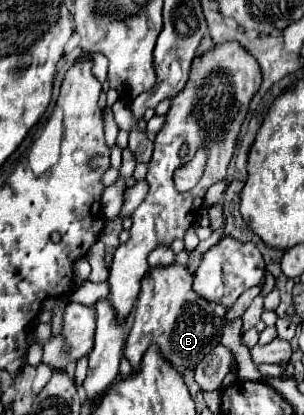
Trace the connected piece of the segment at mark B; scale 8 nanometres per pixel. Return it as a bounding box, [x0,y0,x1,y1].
[124,263,224,371]

